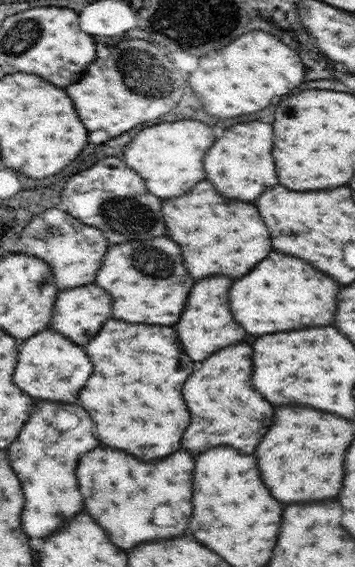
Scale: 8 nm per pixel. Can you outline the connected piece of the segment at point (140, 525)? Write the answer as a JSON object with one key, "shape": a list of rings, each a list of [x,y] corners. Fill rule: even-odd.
{"shape":[[[98,445],[94,451],[82,455],[78,463],[78,487],[86,503],[86,511],[92,519],[104,527],[106,535],[114,545],[128,551],[144,541],[180,537],[192,515],[192,479],[194,479],[194,457],[180,449],[162,461],[140,461],[126,451],[114,451],[112,447]],[[168,503],[180,509],[176,527],[158,527],[152,523],[152,513],[158,505]]]}

